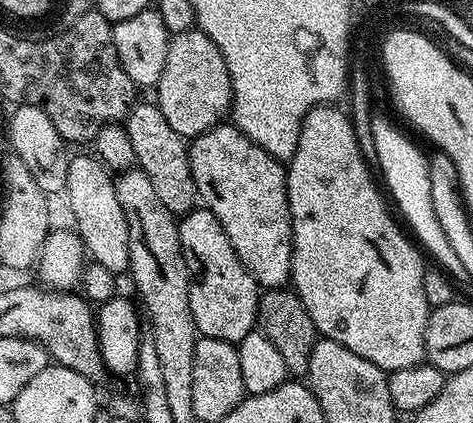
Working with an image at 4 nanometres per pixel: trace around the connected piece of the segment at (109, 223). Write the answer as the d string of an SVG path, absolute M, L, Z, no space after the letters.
M72 154L67 160L67 190L65 200L71 206L71 215L75 218L74 230L83 243L84 252L90 262L105 265L109 273L122 276L130 268L129 257L129 221L125 221L125 209L117 201L117 189L112 172L94 154Z

